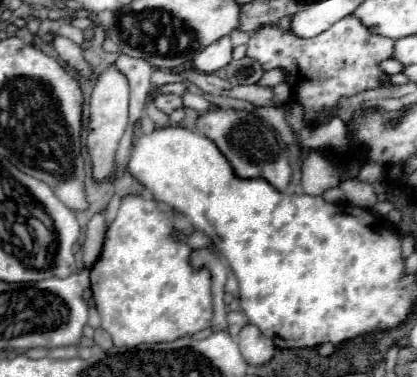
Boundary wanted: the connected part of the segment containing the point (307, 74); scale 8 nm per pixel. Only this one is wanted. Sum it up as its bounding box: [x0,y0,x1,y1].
[247,16,395,116]

